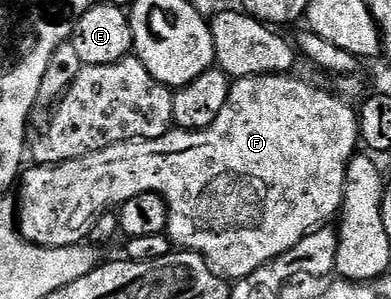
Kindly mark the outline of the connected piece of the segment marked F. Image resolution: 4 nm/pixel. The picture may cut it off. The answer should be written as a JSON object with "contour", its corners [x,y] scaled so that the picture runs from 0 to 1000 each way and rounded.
{"contour":[[[744,244],[731,247],[662,247],[647,261],[609,261],[593,274],[593,301],[583,311],[578,361],[558,375],[558,401],[537,415],[524,435],[476,435],[468,441],[432,441],[412,462],[366,462],[350,475],[315,475],[292,482],[281,495],[261,495],[230,522],[210,522],[199,535],[169,535],[146,555],[84,552],[82,569],[64,565],[46,609],[46,686],[41,696],[41,739],[51,759],[51,786],[92,823],[202,823],[228,793],[235,766],[258,719],[294,706],[322,669],[343,656],[363,656],[363,642],[409,649],[430,686],[430,766],[425,773],[453,826],[514,849],[542,890],[542,903],[575,936],[611,936],[639,923],[662,890],[698,876],[721,856],[762,803],[803,769],[831,753],[836,729],[872,712],[880,682],[880,639],[893,619],[890,548],[900,538],[916,502],[921,475],[921,401],[898,338],[882,334],[847,298],[816,301],[767,261],[747,261]]]}

